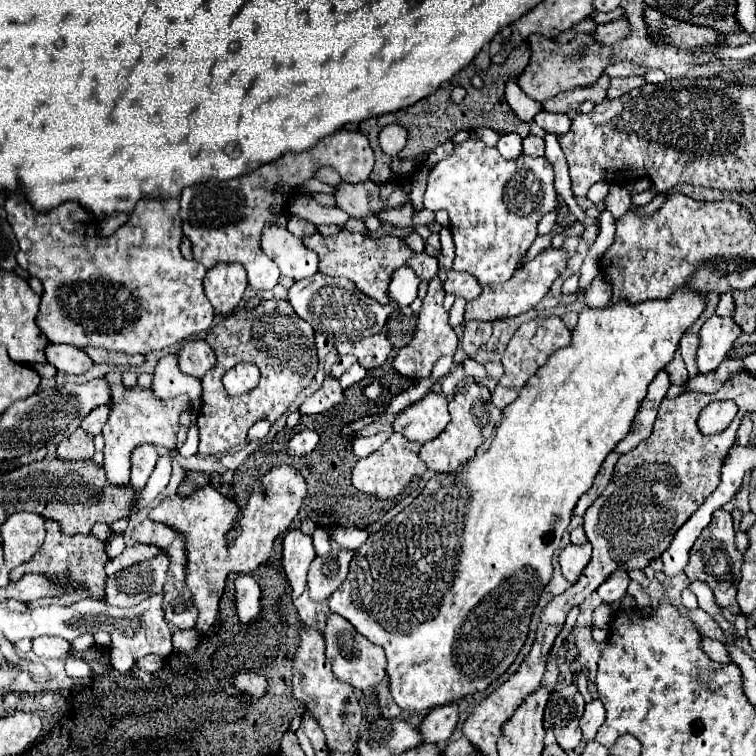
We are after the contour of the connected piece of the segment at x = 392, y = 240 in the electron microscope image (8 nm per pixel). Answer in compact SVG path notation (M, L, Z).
M338 232L334 236L312 234L312 236L306 236L306 240L302 240L302 242L306 244L306 248L314 250L320 256L320 272L322 274L344 276L344 278L352 280L364 294L378 300L380 304L388 304L386 288L390 282L390 272L394 272L394 268L410 266L422 280L432 280L434 274L438 272L436 258L428 256L426 252L422 252L422 254L412 252L410 246L406 246L406 242L396 236L384 236L378 240L370 240L368 236L362 236L362 234Z

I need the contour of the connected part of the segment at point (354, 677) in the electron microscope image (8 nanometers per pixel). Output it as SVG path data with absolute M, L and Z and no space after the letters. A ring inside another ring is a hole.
M328 614L326 616L326 628L324 628L324 638L326 638L326 658L332 664L332 672L336 678L342 682L358 688L358 690L368 690L374 688L380 680L386 676L386 656L382 648L370 644L362 634L354 630L354 626L344 620L338 614Z

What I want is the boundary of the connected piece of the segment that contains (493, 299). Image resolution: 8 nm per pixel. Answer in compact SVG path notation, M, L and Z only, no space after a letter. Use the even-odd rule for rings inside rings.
M548 248L544 252L540 252L534 260L526 262L520 270L518 276L514 276L514 280L506 282L506 284L496 284L490 288L484 288L482 294L466 304L466 314L464 320L496 320L496 318L514 318L520 316L532 308L536 308L536 304L546 296L546 292L550 290L552 282L566 270L566 250L560 248Z

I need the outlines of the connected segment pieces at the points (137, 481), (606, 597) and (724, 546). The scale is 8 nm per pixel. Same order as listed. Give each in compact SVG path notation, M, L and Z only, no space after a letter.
M142 444L132 450L132 472L130 472L130 484L134 490L142 490L156 466L158 452L152 444Z
M616 570L612 572L604 582L602 586L596 590L600 594L600 598L606 602L606 604L616 604L620 602L624 596L626 596L626 588L630 584L630 578L624 570Z
M716 510L712 514L712 522L702 530L700 538L696 540L692 552L690 552L690 562L686 566L686 576L690 582L702 580L706 582L716 596L716 602L722 608L728 608L732 614L740 614L738 604L736 604L736 586L742 578L740 566L742 566L742 554L736 550L734 544L734 528L732 528L732 516L726 510Z

